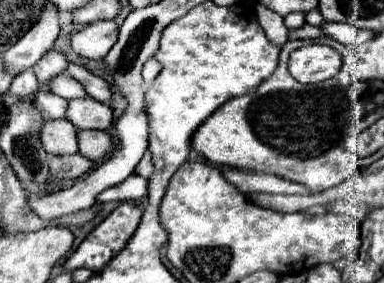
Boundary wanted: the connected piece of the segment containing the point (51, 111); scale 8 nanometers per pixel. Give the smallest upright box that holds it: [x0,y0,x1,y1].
[32,89,66,119]

